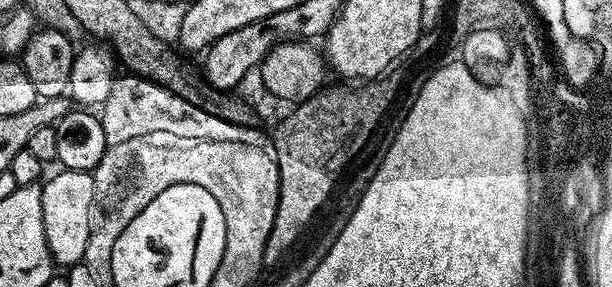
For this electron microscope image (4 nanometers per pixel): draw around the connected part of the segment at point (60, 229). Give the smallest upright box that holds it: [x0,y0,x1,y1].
[41,168,95,267]

